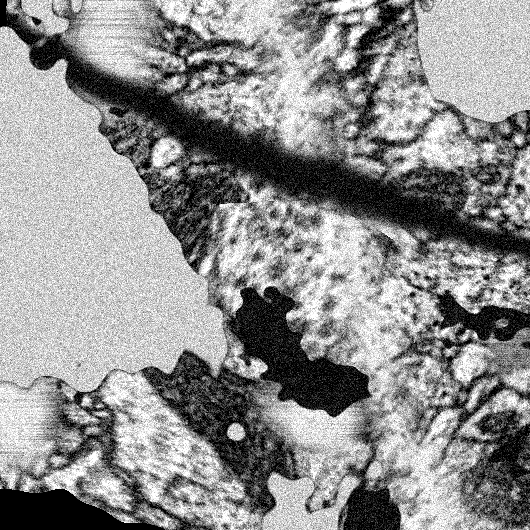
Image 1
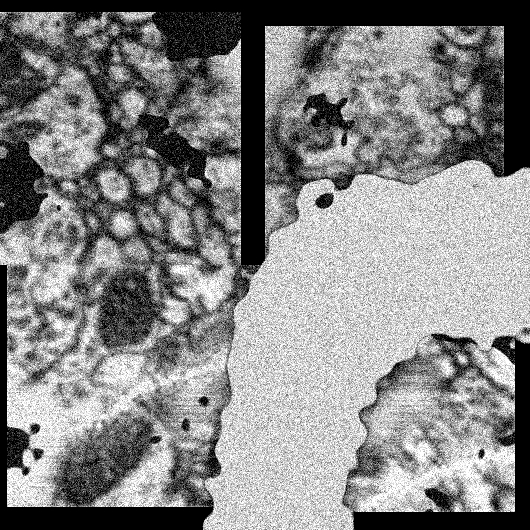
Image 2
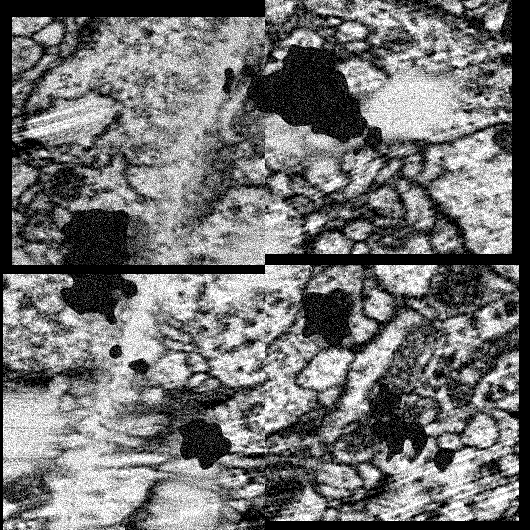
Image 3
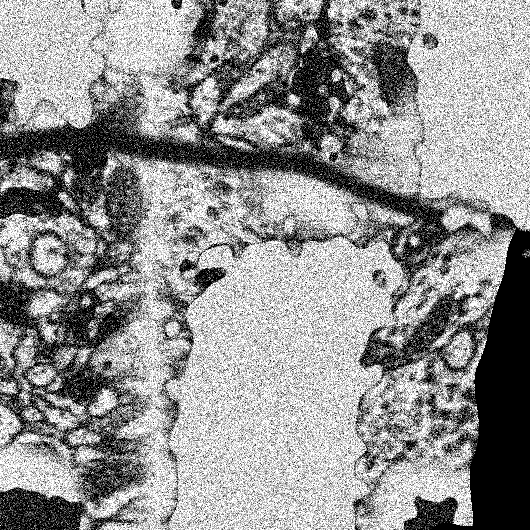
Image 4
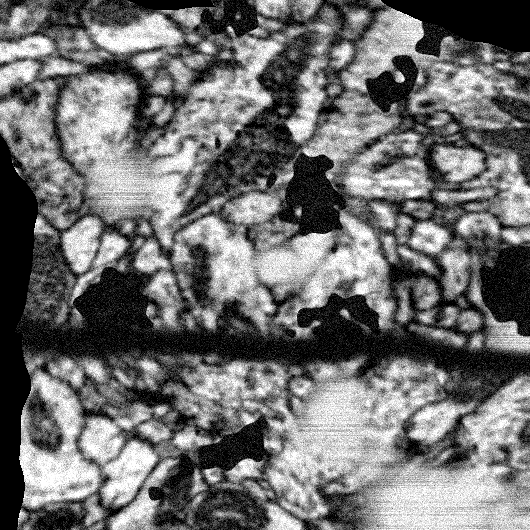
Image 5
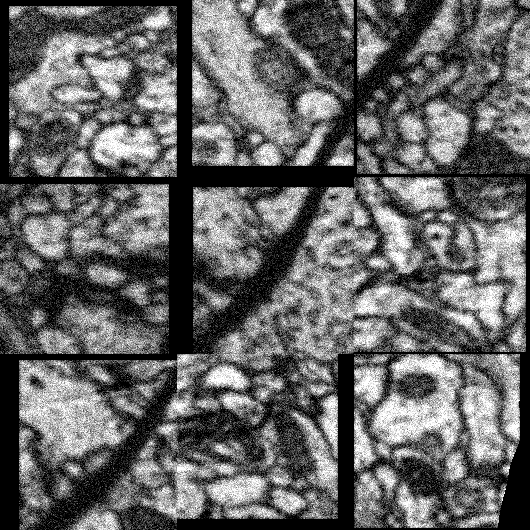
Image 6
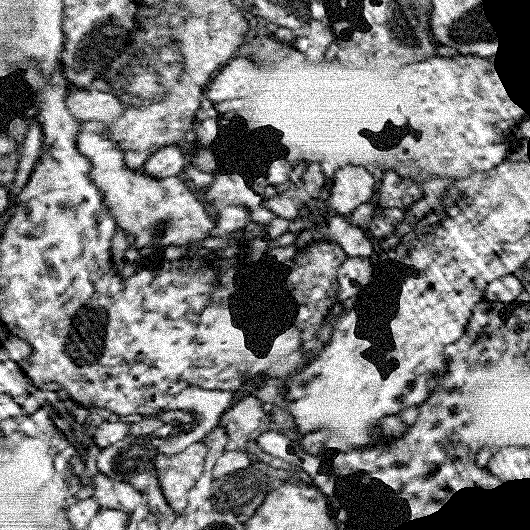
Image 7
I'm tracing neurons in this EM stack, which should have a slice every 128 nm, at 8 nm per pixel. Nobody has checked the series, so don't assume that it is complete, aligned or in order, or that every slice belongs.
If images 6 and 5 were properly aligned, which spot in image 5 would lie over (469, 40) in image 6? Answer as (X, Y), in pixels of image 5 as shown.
(55, 175)

